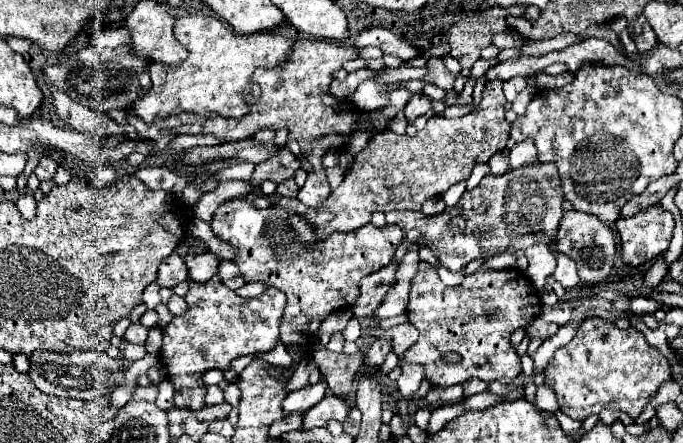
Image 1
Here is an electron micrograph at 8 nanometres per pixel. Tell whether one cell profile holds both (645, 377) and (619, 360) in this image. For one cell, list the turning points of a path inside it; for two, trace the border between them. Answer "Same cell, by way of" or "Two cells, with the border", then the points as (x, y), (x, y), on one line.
Same cell, by way of (639, 359)

